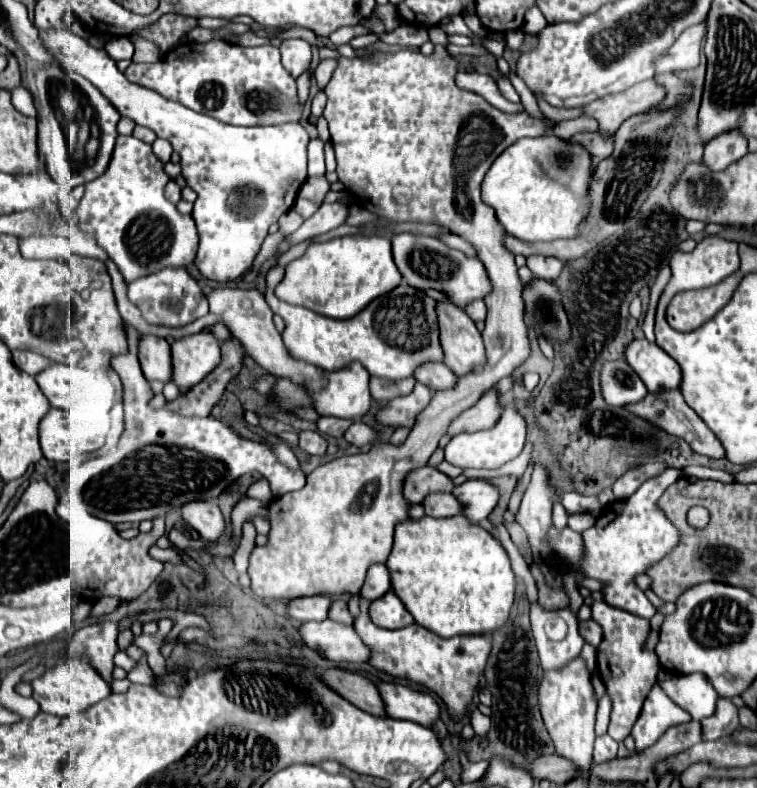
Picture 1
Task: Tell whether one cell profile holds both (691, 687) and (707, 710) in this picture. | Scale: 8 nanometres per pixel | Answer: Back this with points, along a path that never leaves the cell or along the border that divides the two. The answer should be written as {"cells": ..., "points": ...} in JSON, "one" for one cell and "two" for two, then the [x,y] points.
{"cells":"one","points":[[697,699]]}

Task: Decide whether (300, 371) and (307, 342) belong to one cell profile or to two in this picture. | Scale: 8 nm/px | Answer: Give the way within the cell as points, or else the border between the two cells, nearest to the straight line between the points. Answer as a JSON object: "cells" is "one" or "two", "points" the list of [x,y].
{"cells":"two","points":[[282,333],[285,346],[295,358],[304,360],[309,364],[314,364],[323,370],[340,370],[351,362],[359,362]]}

